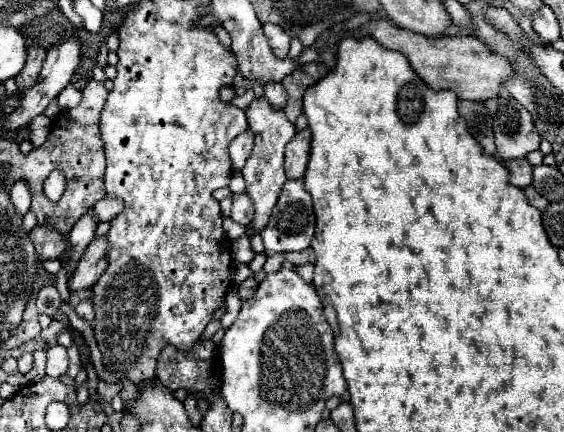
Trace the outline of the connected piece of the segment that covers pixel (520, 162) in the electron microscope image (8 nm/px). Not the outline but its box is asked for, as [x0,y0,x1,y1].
[503,159,533,187]

